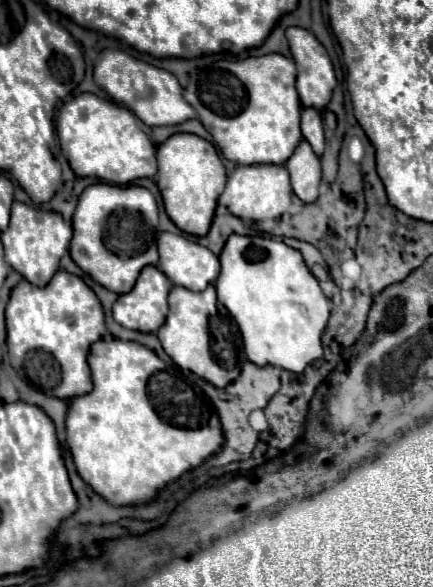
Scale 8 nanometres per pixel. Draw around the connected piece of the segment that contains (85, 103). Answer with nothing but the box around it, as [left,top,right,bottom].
[56,92,156,185]

